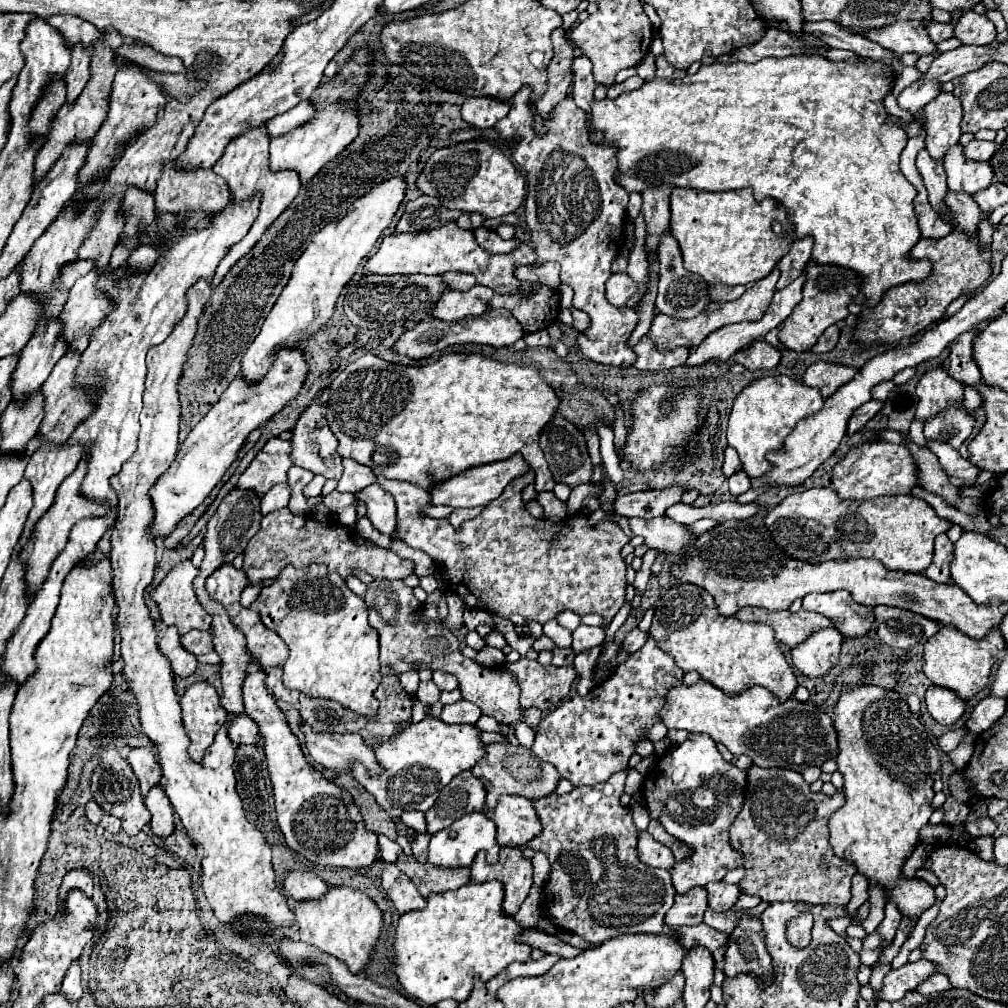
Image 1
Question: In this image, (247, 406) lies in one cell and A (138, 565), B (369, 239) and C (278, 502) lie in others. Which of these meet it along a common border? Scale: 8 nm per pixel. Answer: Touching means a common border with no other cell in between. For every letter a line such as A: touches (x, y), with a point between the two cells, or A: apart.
A: touches (150, 499)
B: touches (271, 364)
C: apart

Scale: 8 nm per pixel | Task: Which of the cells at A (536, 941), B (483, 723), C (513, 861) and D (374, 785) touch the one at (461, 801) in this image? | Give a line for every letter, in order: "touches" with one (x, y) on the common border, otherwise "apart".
A: apart
B: apart
C: apart
D: touches (444, 787)

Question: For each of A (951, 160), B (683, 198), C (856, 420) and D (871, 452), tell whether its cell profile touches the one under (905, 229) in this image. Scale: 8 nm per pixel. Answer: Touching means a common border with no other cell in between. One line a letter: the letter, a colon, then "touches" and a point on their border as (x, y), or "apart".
A: apart
B: touches (753, 197)
C: apart
D: apart

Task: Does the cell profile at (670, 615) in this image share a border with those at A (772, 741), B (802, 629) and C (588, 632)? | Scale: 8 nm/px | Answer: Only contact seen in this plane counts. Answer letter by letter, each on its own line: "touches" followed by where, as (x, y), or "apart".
A: touches (746, 689)
B: touches (758, 622)
C: apart

